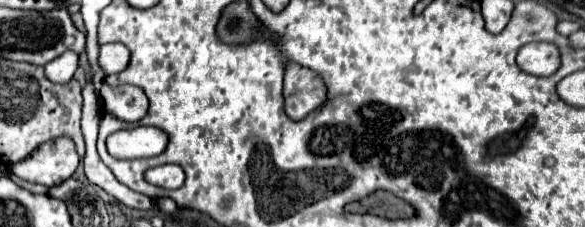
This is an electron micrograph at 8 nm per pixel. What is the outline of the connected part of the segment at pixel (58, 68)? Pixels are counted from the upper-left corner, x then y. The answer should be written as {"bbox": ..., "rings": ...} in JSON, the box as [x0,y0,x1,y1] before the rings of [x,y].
{"bbox":[44,51,78,81],"rings":[[[74,51],[62,53],[54,61],[46,63],[44,69],[46,69],[46,77],[50,81],[70,81],[72,75],[74,75],[74,71],[78,69],[78,57],[76,57]]]}

